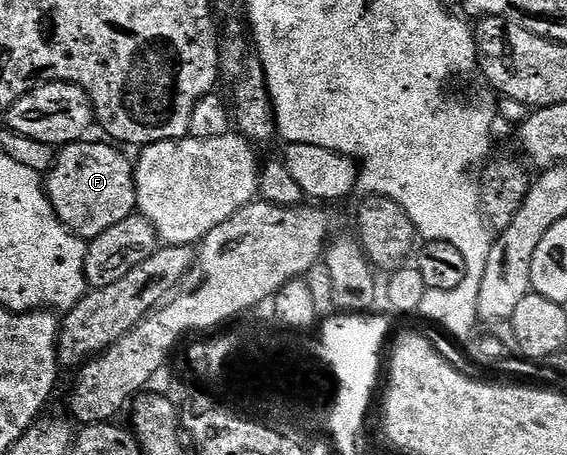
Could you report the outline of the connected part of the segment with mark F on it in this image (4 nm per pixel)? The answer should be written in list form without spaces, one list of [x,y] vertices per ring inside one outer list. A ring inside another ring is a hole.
[[[87,142],[66,144],[56,154],[51,170],[45,175],[45,198],[53,215],[55,211],[54,218],[79,241],[95,239],[105,233],[105,229],[113,229],[113,225],[125,221],[136,210],[132,160],[127,160],[119,152],[122,150],[110,142]]]

